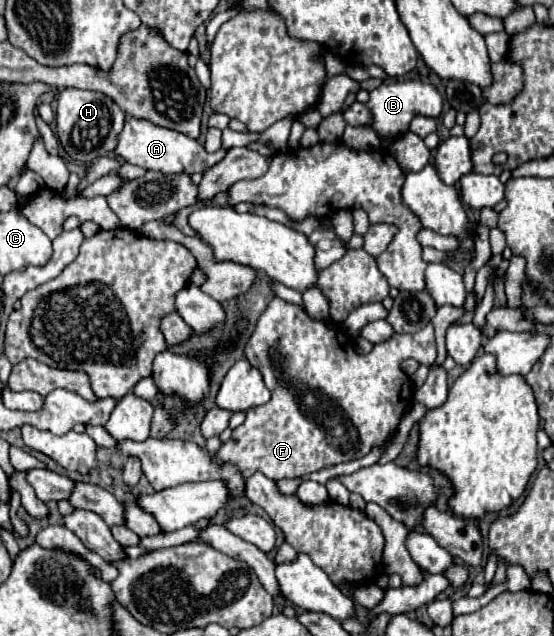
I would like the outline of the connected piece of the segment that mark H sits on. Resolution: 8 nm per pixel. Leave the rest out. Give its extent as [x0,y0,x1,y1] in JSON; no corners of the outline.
[55,88,125,164]

